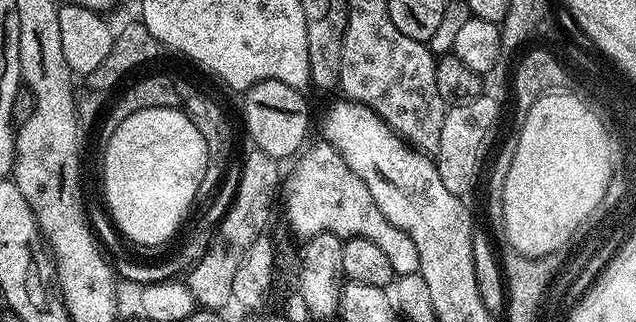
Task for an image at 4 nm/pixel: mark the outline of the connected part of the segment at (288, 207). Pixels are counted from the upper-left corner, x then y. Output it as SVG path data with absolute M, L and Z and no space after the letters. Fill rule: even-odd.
M327 141L310 147L295 160L296 168L289 179L287 176L282 187L282 207L284 203L284 215L288 218L293 233L311 237L328 231L343 240L372 241L374 245L378 245L378 249L382 249L382 253L386 253L390 265L394 265L397 277L417 274L420 270L418 245L414 245L414 241L410 241L410 237L402 233L402 229L386 221L378 205L374 205L374 197L370 197L370 191L349 169L340 152L335 151Z

